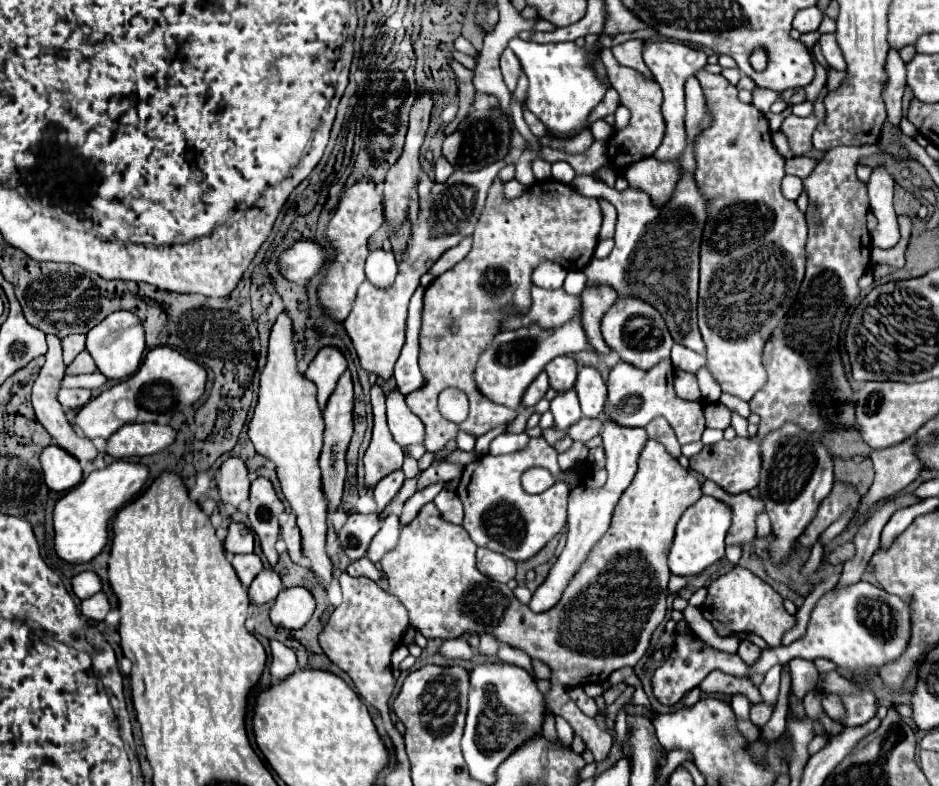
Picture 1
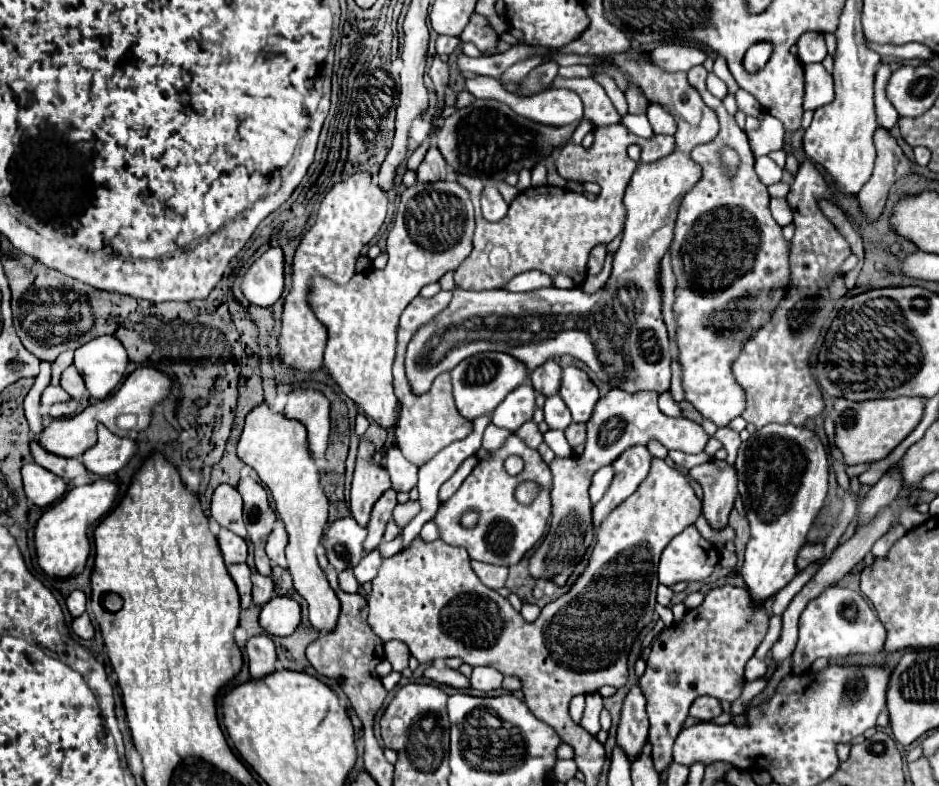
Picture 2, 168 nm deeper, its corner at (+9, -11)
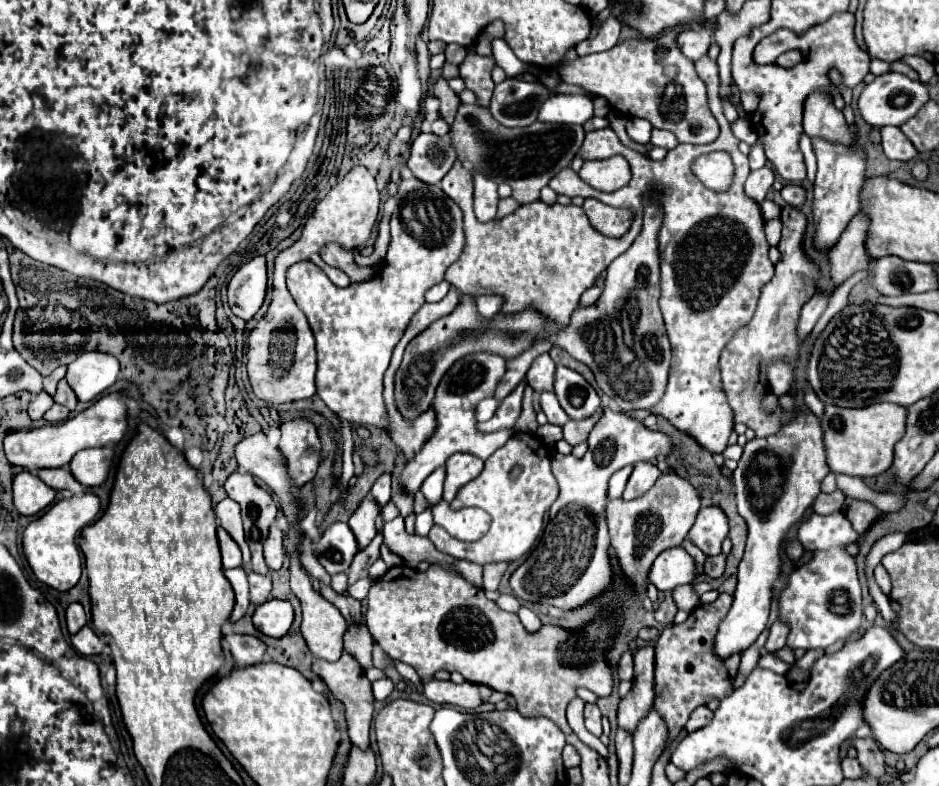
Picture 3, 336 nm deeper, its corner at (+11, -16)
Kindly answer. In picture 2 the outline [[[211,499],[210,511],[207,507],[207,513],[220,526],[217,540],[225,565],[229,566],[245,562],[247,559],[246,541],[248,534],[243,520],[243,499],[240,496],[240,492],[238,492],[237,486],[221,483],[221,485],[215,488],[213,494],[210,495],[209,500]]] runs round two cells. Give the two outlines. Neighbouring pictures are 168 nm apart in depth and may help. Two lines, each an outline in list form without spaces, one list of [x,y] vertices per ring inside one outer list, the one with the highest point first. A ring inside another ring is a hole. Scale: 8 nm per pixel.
[[[221,483],[210,495],[209,500],[211,499],[210,511],[207,507],[209,517],[215,520],[220,528],[232,531],[247,540],[248,534],[243,520],[243,499],[237,486]]]
[[[220,528],[219,532],[217,536],[218,546],[225,565],[245,562],[247,559],[247,540],[232,533],[232,531],[224,530],[224,528]]]

